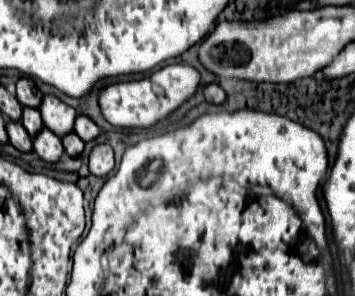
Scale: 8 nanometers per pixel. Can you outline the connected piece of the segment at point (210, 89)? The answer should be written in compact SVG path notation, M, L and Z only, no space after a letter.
M208 84L208 86L204 88L204 98L206 98L206 102L210 102L210 104L222 104L222 102L226 100L226 92L224 92L218 84Z

